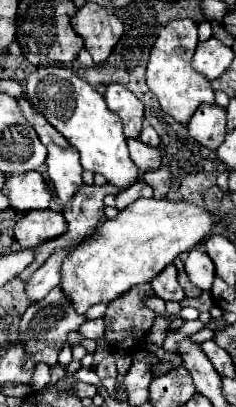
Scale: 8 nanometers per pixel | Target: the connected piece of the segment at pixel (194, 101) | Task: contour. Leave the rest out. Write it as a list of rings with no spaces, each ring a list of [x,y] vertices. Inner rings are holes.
[[[173,20],[169,22],[153,50],[151,50],[151,58],[149,58],[149,66],[147,66],[147,86],[149,90],[157,96],[161,108],[173,116],[173,120],[177,120],[179,124],[189,122],[189,118],[195,114],[195,110],[201,104],[213,104],[215,102],[215,94],[213,90],[209,90],[209,80],[201,78],[201,74],[197,74],[191,68],[191,58],[195,54],[197,48],[197,24],[191,20]]]

